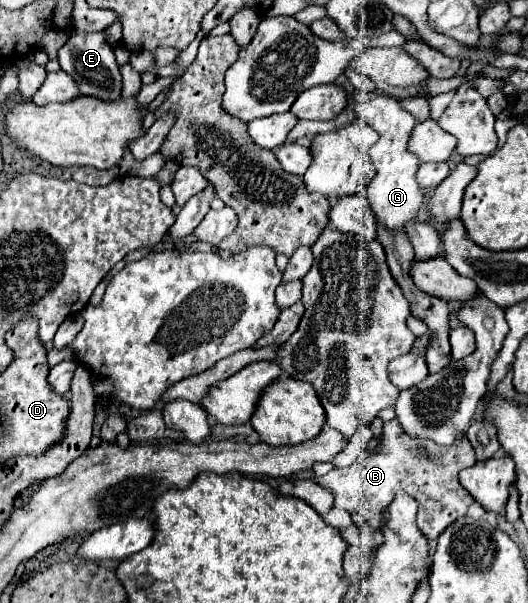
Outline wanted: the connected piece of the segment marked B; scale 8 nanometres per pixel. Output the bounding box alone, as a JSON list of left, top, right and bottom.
[319,419,477,541]

